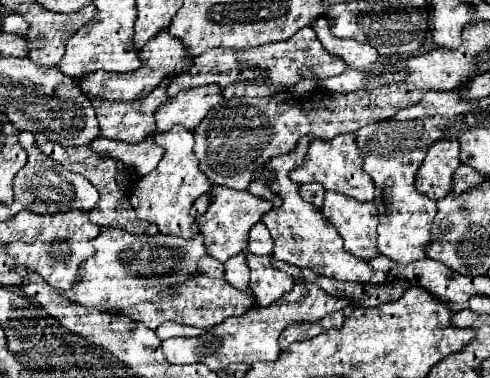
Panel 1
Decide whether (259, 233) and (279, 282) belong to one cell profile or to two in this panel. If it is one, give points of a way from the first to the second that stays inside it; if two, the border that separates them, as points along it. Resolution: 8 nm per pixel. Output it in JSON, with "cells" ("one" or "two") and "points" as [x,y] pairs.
{"cells":"two","points":[[249,252],[258,255],[271,254]]}

